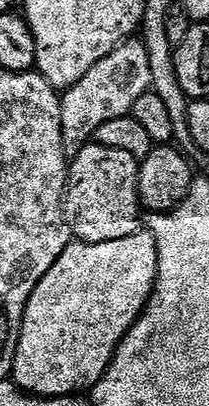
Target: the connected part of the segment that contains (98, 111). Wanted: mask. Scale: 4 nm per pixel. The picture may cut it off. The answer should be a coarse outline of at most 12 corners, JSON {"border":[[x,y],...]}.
{"border":[[127,40],[61,95],[74,152],[151,89],[141,40]]}

